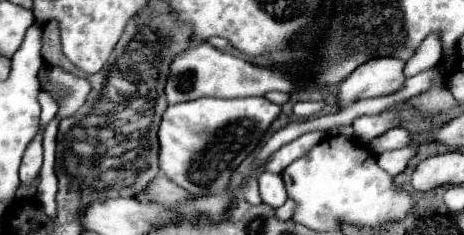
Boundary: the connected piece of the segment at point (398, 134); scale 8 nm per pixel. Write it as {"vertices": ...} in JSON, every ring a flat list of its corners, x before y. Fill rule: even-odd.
{"vertices":[[394,128,382,134,378,140,366,144,368,150,374,150,374,154,382,154,386,150,396,150,396,148,406,148,412,142,412,136,406,128]]}

